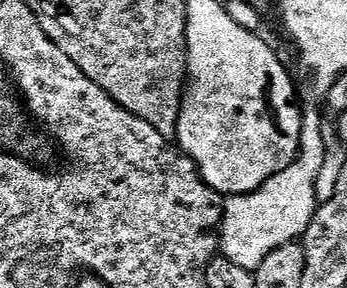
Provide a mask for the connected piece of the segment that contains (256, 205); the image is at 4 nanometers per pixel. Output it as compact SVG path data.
M302 143L293 164L275 174L262 188L245 196L230 196L224 201L219 229L220 251L235 266L256 270L273 250L300 241L317 214L317 175L325 150L320 143Z

